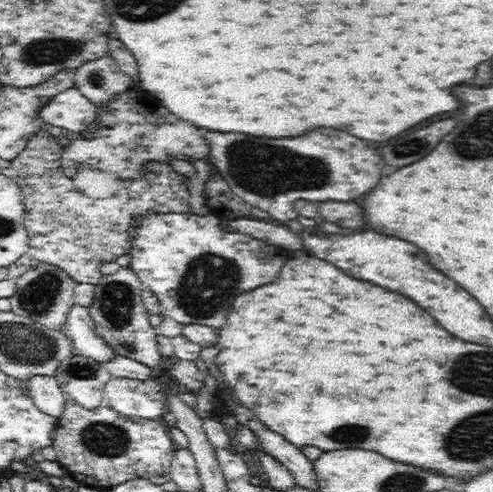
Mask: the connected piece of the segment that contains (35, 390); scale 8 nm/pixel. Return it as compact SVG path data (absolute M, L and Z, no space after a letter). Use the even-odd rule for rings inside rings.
M35 375L27 379L32 401L40 411L59 418L64 409L66 395L55 376Z

